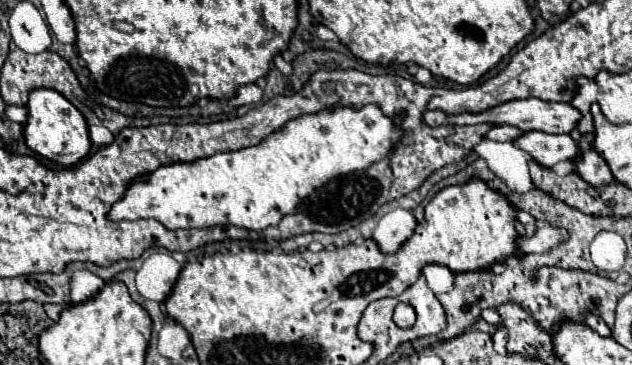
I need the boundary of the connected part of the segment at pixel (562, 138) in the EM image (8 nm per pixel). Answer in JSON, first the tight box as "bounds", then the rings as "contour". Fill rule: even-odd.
{"bounds":[512,131,578,167],"contour":[[[526,131],[512,145],[542,167],[554,167],[558,161],[578,155],[578,145],[570,135],[550,135],[544,131]]]}

